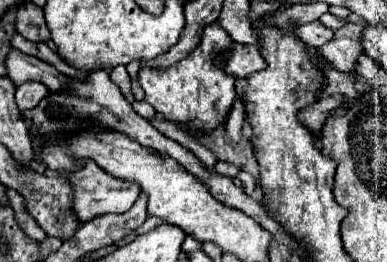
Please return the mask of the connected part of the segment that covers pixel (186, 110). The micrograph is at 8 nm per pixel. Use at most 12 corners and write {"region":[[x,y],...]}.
{"region":[[218,23],[166,71],[140,69],[166,121],[212,133],[236,99],[236,77],[212,57],[232,39]]}

